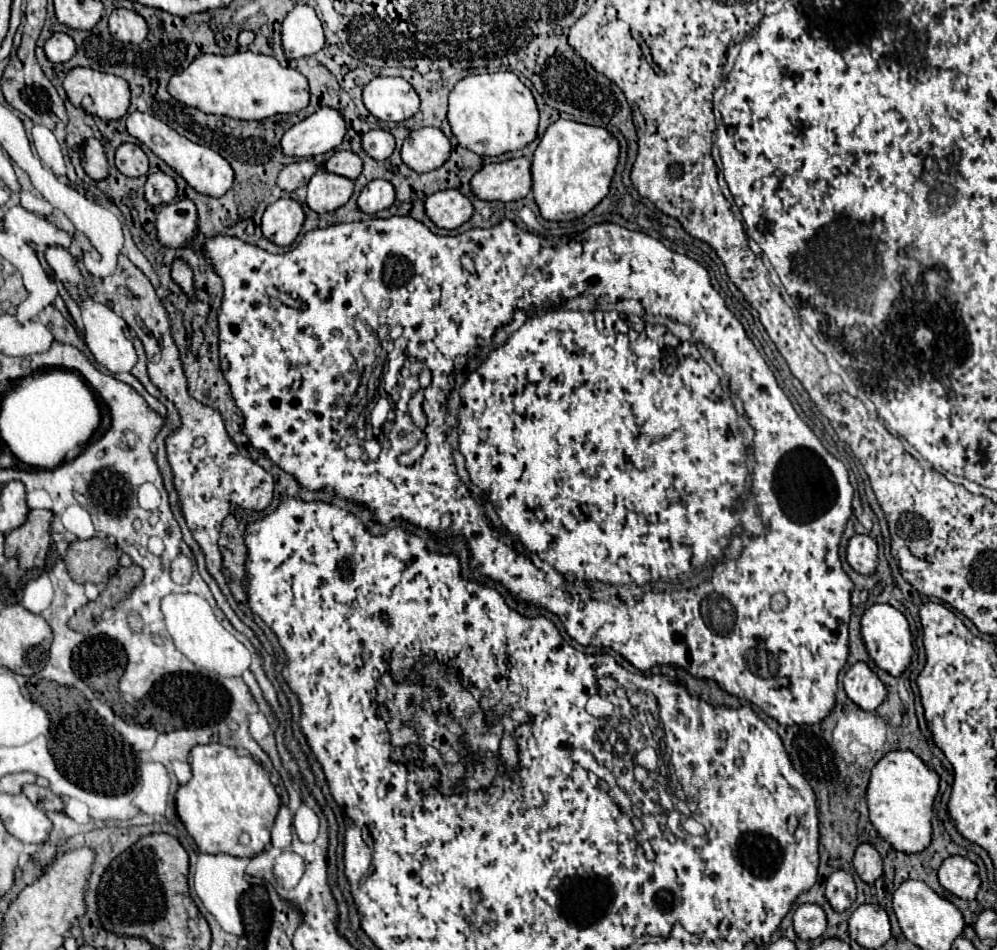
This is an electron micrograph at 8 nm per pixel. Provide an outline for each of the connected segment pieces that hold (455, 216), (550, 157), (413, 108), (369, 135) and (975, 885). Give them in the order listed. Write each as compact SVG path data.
M448 188L446 192L436 192L426 200L426 214L438 228L458 228L474 212L474 206L464 192L458 188Z
M574 120L552 122L532 158L532 190L540 214L546 220L566 222L590 212L610 190L620 156L620 144L612 132Z
M376 76L364 86L364 106L378 120L402 122L418 112L420 98L412 84L400 76Z
M376 128L376 130L370 130L362 136L362 148L376 160L386 160L390 158L390 154L394 152L396 148L396 140L394 136L384 130L384 128Z
M966 856L946 858L938 870L938 880L942 888L966 900L974 900L980 888L978 866Z

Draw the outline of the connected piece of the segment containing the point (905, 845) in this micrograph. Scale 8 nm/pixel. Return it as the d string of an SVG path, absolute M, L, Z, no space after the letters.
M912 750L888 752L874 768L866 790L870 822L878 834L890 842L896 850L906 854L922 852L932 842L932 810L938 794L940 776L928 768L920 756Z

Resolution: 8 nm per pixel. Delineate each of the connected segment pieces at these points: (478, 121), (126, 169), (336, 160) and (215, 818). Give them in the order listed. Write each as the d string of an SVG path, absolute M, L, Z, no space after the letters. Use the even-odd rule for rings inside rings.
M514 72L466 76L450 92L448 122L464 148L480 156L500 156L520 150L536 138L538 106L530 88Z
M120 144L116 150L116 168L124 176L148 174L148 156L138 144Z
M336 150L330 160L326 160L326 170L356 180L362 172L362 158L350 150Z
M204 744L194 746L190 752L192 780L178 788L176 792L176 810L184 822L190 836L196 840L200 852L204 854L232 854L232 856L256 856L270 844L270 832L280 810L280 796L270 782L268 770L256 762L252 756L240 756L236 748L222 744ZM242 836L248 836L248 842L242 844Z

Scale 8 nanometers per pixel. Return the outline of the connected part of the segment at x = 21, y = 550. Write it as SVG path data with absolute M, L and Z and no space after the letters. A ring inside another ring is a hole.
M30 510L28 520L6 534L6 558L18 558L20 568L42 568L52 544L52 512Z

